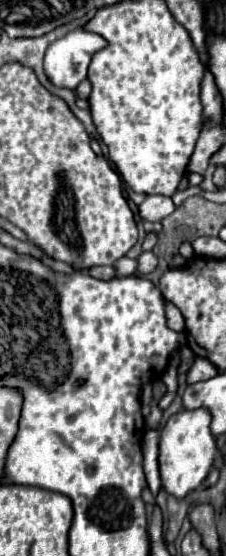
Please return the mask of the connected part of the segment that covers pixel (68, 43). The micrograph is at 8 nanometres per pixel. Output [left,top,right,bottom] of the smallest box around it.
[44,27,106,91]

